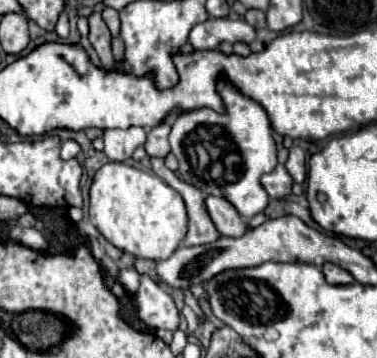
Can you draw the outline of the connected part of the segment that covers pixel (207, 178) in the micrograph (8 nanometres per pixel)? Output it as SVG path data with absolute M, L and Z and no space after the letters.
M224 76L216 82L218 94L224 100L224 114L210 108L196 108L176 114L170 132L172 154L180 162L184 182L196 186L210 196L226 198L240 216L252 218L268 206L268 194L260 184L260 176L276 166L276 142L266 110L252 98L244 96Z

